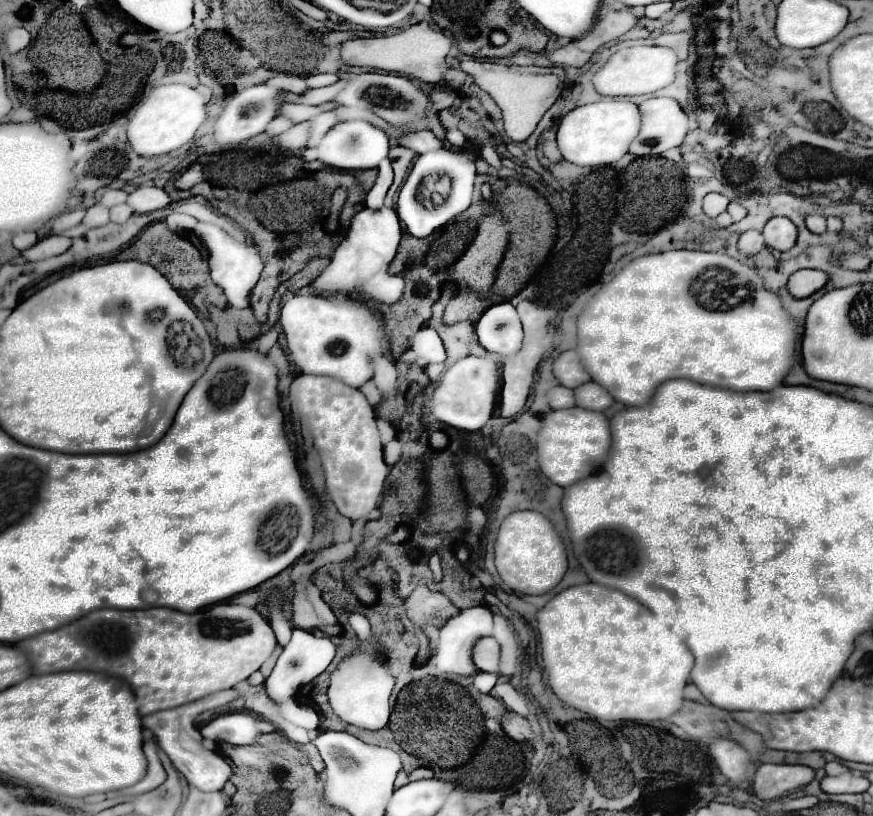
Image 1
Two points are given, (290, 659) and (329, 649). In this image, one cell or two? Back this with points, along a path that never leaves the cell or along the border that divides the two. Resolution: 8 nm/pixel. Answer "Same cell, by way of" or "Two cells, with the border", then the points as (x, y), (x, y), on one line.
Same cell, by way of (308, 653)

